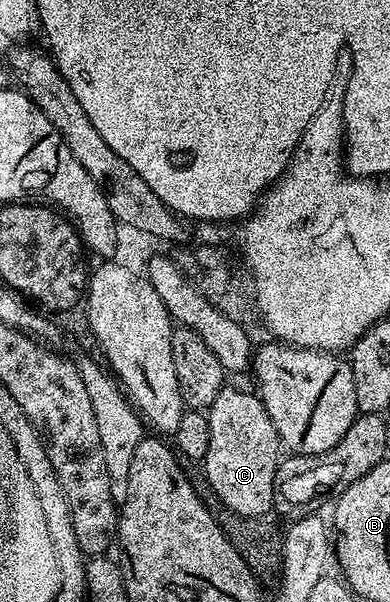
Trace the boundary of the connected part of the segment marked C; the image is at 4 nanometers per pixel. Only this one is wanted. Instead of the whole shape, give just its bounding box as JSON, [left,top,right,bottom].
[204,386,280,516]

